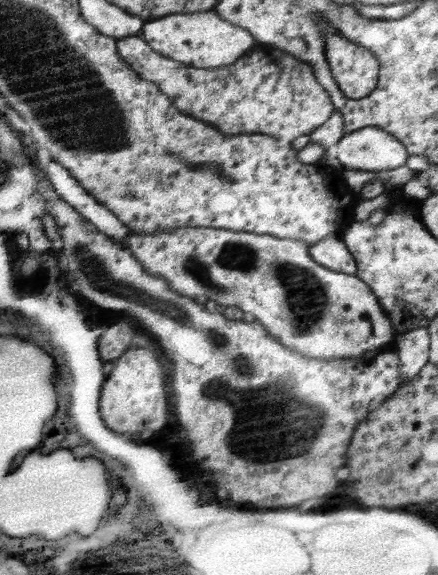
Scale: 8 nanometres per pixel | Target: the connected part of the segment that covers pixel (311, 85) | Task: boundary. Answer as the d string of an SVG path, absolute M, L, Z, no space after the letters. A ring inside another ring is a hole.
M141 34L119 38L117 46L122 58L143 78L155 82L183 114L210 122L226 135L267 134L291 143L297 137L315 131L335 111L330 92L314 76L314 69L306 62L299 61L299 58L271 45L263 44L263 47L257 47L233 64L221 68L196 68L175 61L151 49Z

